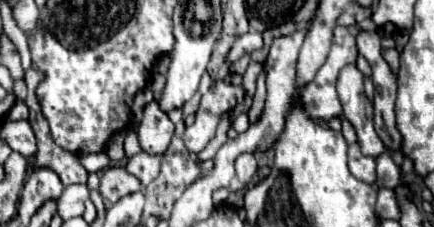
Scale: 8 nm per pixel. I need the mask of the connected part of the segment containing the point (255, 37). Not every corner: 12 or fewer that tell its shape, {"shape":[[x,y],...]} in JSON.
{"shape":[[258,31],[240,35],[228,53],[234,63],[244,53],[262,49],[262,35]]}

